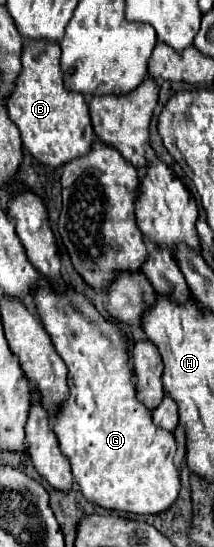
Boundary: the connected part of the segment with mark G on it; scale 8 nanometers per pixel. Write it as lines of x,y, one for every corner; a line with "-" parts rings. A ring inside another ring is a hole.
41,278
33,294
41,322
69,370
71,396
59,410
53,432
83,496
91,504
117,512
143,516
167,512
181,490
179,470
173,464
177,444
171,432
153,424
151,412
135,396
123,332
75,290
65,290
59,296

